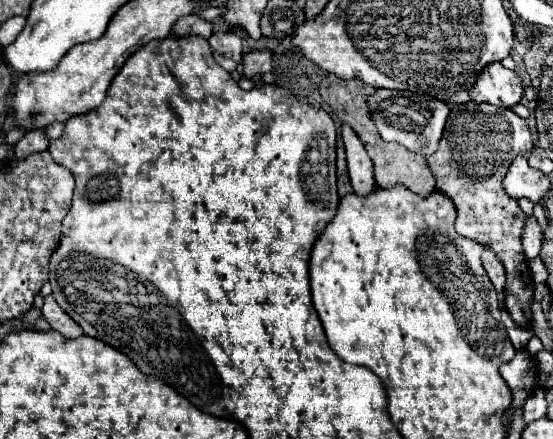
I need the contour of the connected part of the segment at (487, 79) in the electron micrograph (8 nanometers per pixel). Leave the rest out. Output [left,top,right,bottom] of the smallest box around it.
[469,57,523,108]

